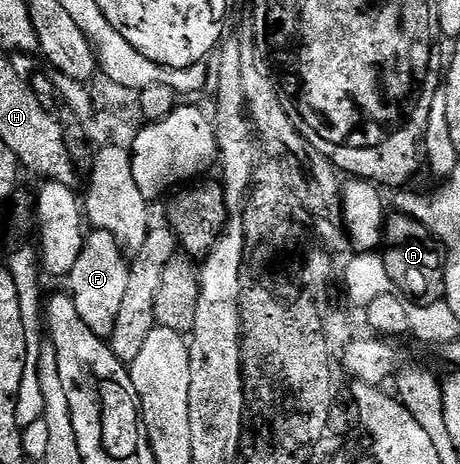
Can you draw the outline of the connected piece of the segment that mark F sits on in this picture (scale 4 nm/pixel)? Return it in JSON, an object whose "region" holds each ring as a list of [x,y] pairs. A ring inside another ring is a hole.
{"region":[[[93,230],[84,240],[84,248],[78,256],[70,275],[67,276],[66,283],[69,283],[70,294],[74,305],[78,309],[78,314],[82,316],[82,321],[90,325],[99,339],[105,341],[111,340],[114,333],[114,321],[118,321],[118,309],[122,309],[122,297],[126,293],[126,288],[130,285],[130,273],[132,272],[129,260],[126,258],[126,252],[120,246],[118,240],[113,235],[105,231]]]}

